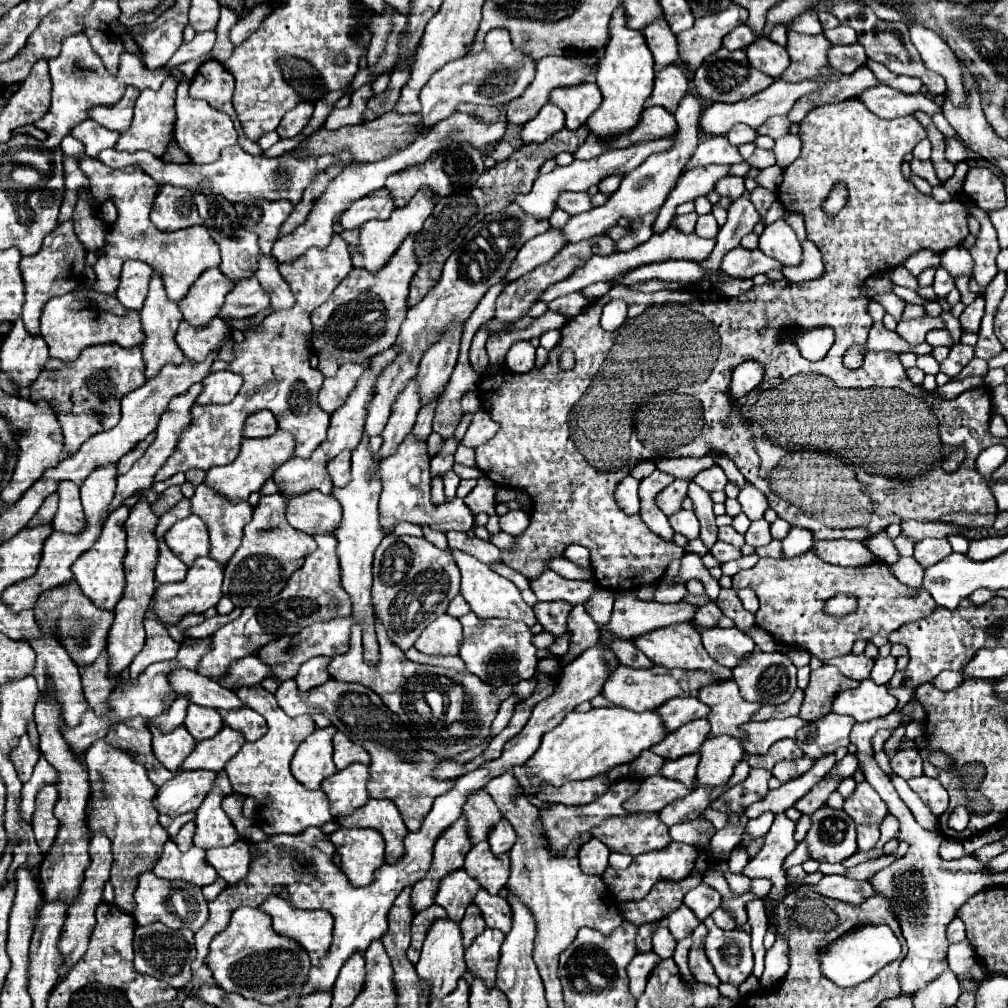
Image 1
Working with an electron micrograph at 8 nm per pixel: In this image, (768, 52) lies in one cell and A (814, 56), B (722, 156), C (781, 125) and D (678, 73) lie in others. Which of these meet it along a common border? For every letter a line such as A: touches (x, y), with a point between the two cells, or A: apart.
A: touches (789, 61)
B: apart
C: apart
D: apart

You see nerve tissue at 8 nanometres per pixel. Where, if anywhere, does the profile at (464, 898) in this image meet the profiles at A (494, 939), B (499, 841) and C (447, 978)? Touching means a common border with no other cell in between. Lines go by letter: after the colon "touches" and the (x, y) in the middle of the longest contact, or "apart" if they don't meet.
A: apart
B: apart
C: touches (452, 919)

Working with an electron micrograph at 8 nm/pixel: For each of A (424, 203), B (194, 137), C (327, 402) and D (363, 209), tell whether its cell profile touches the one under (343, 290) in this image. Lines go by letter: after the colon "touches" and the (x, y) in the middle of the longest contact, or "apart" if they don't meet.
A: touches (386, 262)
B: apart
C: touches (345, 363)
D: apart

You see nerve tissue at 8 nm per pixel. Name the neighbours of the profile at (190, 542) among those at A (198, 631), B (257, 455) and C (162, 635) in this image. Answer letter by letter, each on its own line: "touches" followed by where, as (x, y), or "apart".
A: apart
B: apart
C: apart

